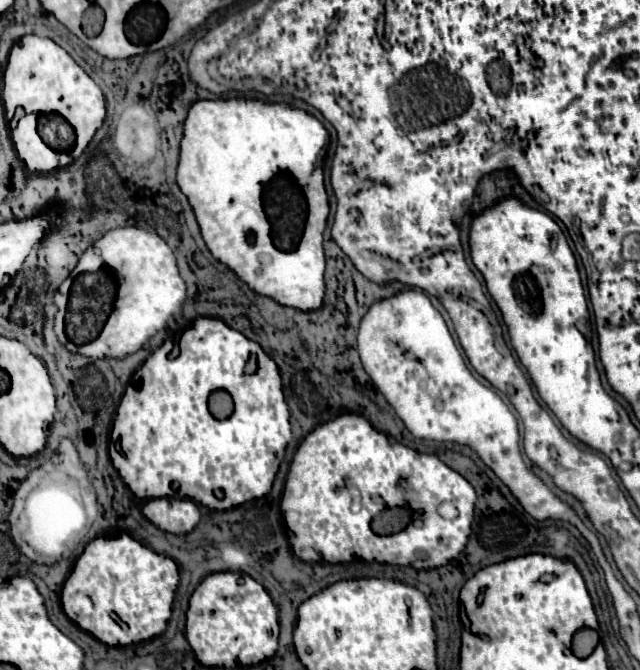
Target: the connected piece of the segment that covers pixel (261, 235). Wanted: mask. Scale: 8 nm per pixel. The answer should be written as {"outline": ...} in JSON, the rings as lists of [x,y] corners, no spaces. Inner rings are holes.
{"outline":[[[244,97],[194,101],[184,119],[184,137],[180,143],[176,181],[194,209],[202,237],[214,259],[226,263],[256,293],[300,311],[318,309],[326,289],[322,233],[326,229],[330,207],[320,163],[326,143],[326,127],[308,111],[284,103],[266,103]],[[220,147],[238,147],[232,153],[234,157],[228,159],[230,177],[226,177],[224,193],[220,193]]]}

